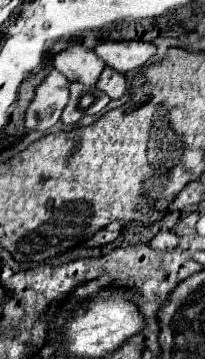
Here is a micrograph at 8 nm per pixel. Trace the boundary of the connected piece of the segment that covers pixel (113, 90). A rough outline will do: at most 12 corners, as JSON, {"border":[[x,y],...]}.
{"border":[[105,67],[97,81],[111,99],[125,93],[125,77]]}

